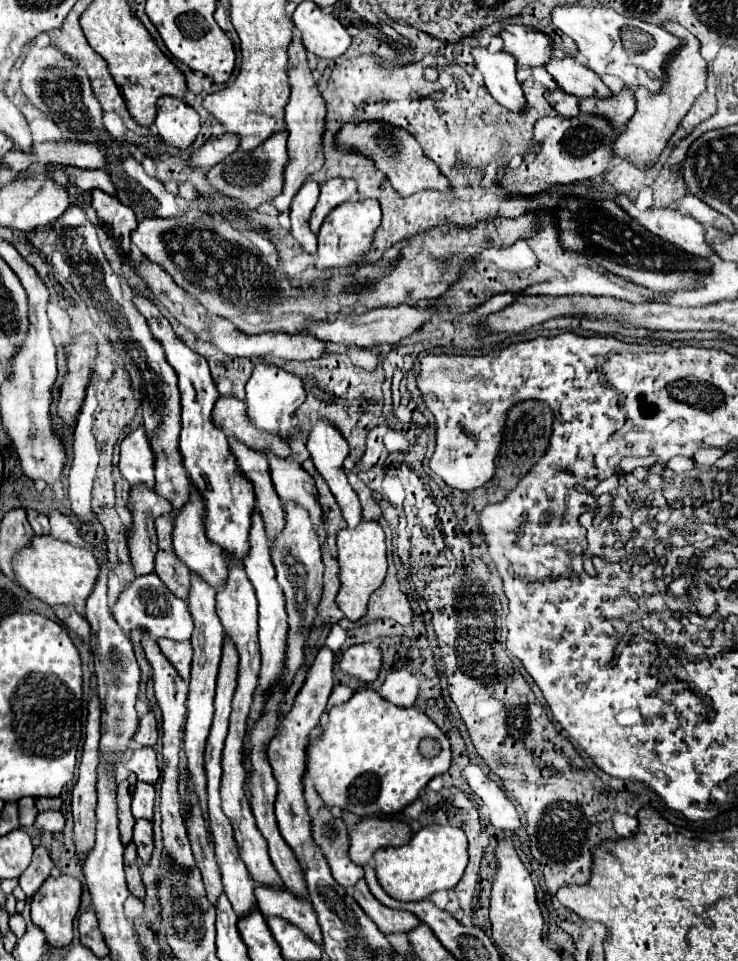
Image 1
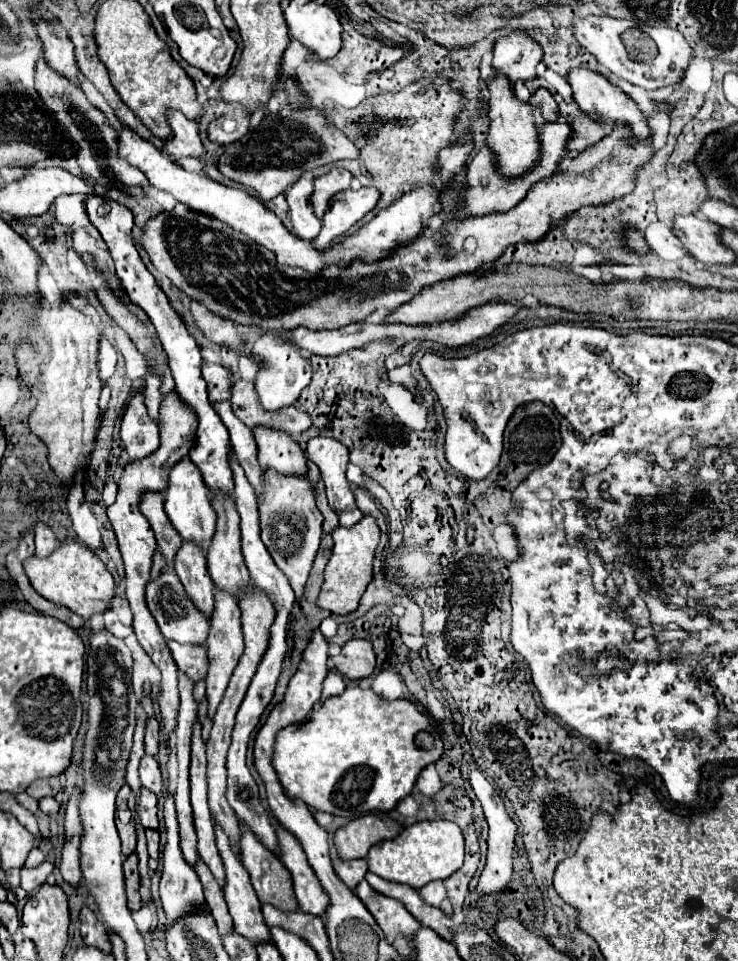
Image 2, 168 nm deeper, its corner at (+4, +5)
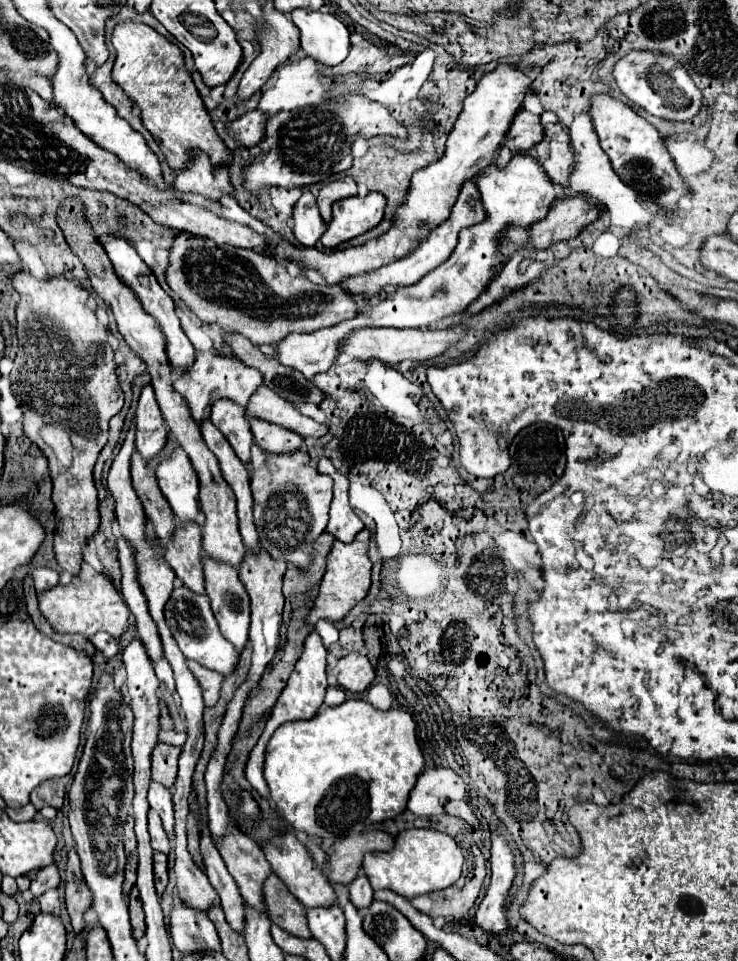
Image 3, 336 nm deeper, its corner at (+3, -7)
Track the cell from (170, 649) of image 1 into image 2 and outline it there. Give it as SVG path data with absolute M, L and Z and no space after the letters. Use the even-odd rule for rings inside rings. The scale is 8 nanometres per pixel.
M169 642L171 654L177 662L177 666L193 680L199 682L207 676L207 668L209 668L209 658L207 658L207 648L205 646L197 646L197 644L177 644L177 642Z

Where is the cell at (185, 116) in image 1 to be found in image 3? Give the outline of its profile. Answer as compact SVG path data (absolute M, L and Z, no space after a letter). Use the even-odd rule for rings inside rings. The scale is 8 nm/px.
M194 150L186 168L176 172L174 186L180 192L194 192L210 200L220 200L222 192L232 194L228 172L224 174L224 170L226 168L222 166L212 166L210 158L202 150Z

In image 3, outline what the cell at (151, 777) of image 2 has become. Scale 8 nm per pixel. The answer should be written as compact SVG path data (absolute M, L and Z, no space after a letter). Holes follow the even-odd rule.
M152 780L150 788L148 788L148 802L150 802L150 808L154 808L158 812L158 816L162 818L164 830L168 832L168 836L172 840L174 838L174 806L172 806L170 788L162 788L162 784Z

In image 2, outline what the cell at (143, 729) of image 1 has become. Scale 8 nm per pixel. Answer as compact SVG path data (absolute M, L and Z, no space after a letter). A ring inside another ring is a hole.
M149 718L149 722L147 722L147 732L145 732L145 754L157 756L159 736L161 736L161 724L159 724L155 718Z

